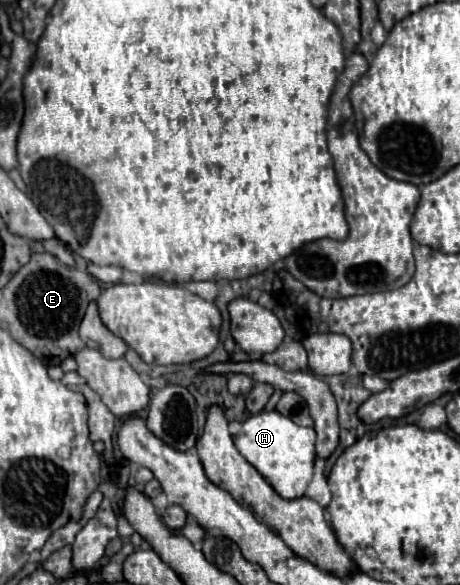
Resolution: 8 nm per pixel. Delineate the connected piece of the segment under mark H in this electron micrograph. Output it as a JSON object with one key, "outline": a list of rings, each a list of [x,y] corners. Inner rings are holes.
{"outline":[[[264,409],[242,423],[242,429],[236,435],[234,443],[236,449],[246,457],[246,461],[266,477],[266,481],[274,487],[274,491],[280,497],[296,499],[304,495],[314,473],[314,441],[316,431],[312,427],[296,425],[292,419],[280,415],[278,411]]]}

